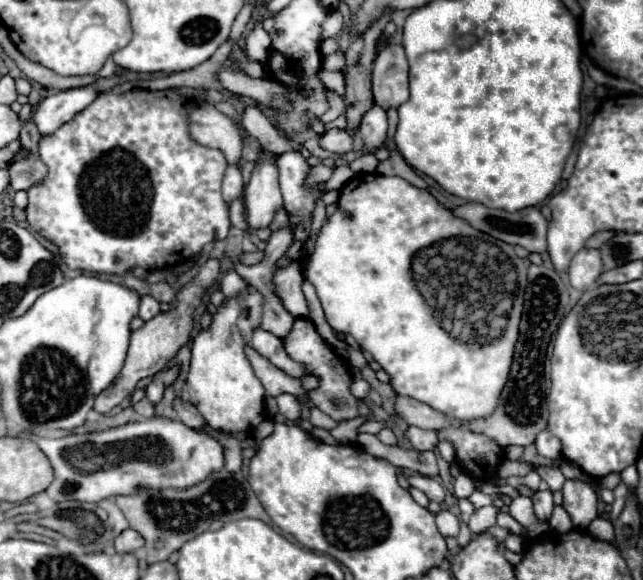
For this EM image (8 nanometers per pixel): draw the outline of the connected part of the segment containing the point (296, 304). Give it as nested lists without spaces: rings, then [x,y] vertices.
[[[292,260],[288,266],[282,266],[274,272],[272,284],[274,284],[274,294],[282,300],[284,308],[294,316],[294,318],[308,318],[308,302],[302,292],[302,282],[304,282],[304,266],[300,260]]]

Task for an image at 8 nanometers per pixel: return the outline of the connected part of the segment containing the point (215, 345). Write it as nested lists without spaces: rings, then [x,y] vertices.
[[[248,284],[246,292],[228,296],[216,308],[212,324],[192,340],[191,362],[186,380],[188,400],[200,410],[212,428],[228,428],[230,432],[252,432],[264,418],[264,388],[254,376],[246,346],[250,346],[252,332],[262,322],[262,294]]]

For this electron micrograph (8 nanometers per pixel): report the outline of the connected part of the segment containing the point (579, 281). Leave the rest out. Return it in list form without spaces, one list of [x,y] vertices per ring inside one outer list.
[[[582,248],[574,258],[568,268],[570,284],[578,290],[590,288],[596,284],[598,276],[602,272],[602,258],[600,252],[594,248]]]

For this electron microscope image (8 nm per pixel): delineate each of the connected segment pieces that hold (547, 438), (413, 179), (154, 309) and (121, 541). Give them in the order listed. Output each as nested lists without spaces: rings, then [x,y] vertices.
[[[548,430],[538,434],[536,448],[538,448],[538,454],[544,456],[544,458],[550,458],[550,460],[562,458],[562,442],[556,436],[552,436]]]
[[[396,148],[390,150],[390,158],[384,160],[384,162],[380,162],[376,170],[378,170],[378,174],[400,176],[400,178],[404,178],[406,182],[410,182],[410,184],[414,184],[418,188],[426,188],[426,182],[408,166],[408,162],[402,158],[402,154]]]
[[[142,296],[142,300],[140,300],[140,318],[144,320],[144,322],[148,322],[148,320],[152,320],[154,316],[158,316],[162,310],[160,310],[160,304],[152,298],[152,296]]]
[[[124,530],[118,538],[116,538],[116,552],[118,554],[134,554],[136,550],[140,550],[144,546],[142,536],[136,530]]]

